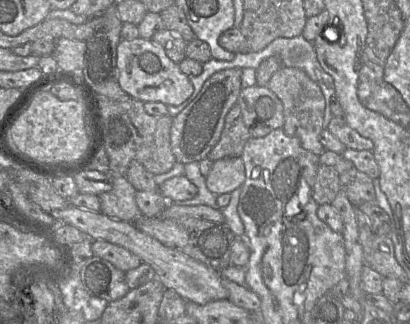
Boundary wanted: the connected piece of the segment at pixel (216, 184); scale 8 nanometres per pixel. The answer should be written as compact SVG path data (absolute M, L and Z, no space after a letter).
M241 157L222 158L213 162L206 185L215 195L232 193L245 182L246 174Z

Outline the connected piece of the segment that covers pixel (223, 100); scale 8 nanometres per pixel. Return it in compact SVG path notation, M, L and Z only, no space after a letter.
M239 68L220 70L204 82L195 99L172 118L171 149L177 162L185 165L191 162L199 162L208 156L219 141L226 115L237 103L241 90L242 70Z

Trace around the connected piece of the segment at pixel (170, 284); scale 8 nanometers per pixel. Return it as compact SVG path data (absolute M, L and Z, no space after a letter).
M68 205L65 209L53 210L52 217L63 220L92 239L104 240L121 246L137 255L142 263L149 264L156 272L157 277L167 289L176 291L187 302L204 305L212 301L228 298L228 292L222 284L220 272L191 258L190 256L170 248L142 230L138 229L134 222L113 219L102 212L94 212Z

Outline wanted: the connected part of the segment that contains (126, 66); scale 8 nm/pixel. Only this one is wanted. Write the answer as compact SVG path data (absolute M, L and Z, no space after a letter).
M122 39L117 46L118 82L130 97L145 102L161 102L178 106L193 93L193 85L187 75L165 53L164 48L151 39Z

